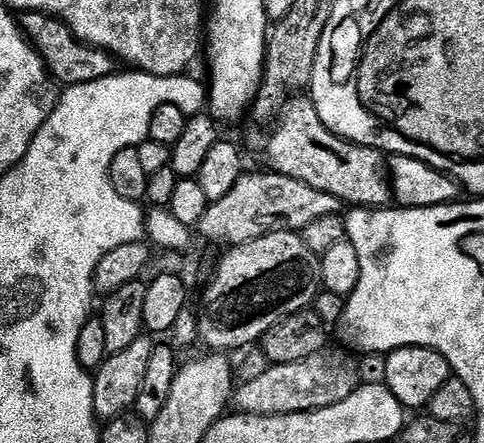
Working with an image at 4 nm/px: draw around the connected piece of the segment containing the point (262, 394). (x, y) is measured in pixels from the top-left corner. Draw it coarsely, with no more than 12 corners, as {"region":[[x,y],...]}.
{"region":[[327,345],[269,365],[231,396],[247,415],[339,405],[363,376]]}

